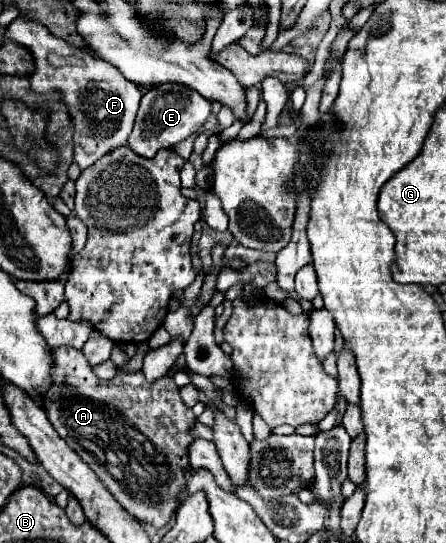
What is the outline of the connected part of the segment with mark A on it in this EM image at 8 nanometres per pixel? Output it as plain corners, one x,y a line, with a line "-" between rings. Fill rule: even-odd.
69,346
53,350
53,386
45,400
47,416
61,438
87,462
107,490
119,500
119,504
133,514
139,522
151,526
165,526
177,510
177,492
185,488
185,468
189,466
189,446
197,440
191,430
195,426
195,414
183,404
179,388
171,376
157,382
147,382
141,372
115,374
111,380
99,380
83,354

